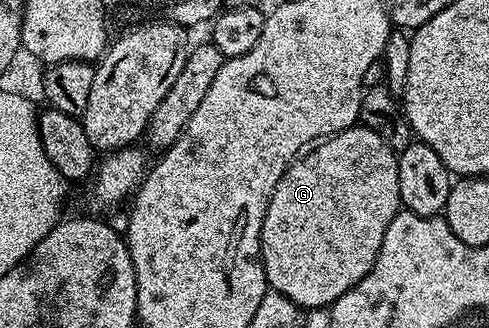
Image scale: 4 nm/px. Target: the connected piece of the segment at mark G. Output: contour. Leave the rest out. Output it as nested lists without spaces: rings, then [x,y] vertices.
[[[353,126],[341,132],[335,132],[332,136],[319,141],[311,150],[305,151],[303,155],[293,160],[292,165],[286,170],[286,174],[282,174],[282,178],[268,203],[266,218],[262,222],[260,261],[264,264],[264,276],[268,279],[268,287],[271,291],[290,298],[290,302],[294,302],[301,310],[327,309],[338,298],[342,298],[342,294],[346,294],[346,290],[350,290],[358,281],[366,278],[366,274],[372,269],[378,258],[382,238],[386,238],[386,226],[390,226],[390,222],[402,208],[398,194],[398,162],[396,158],[397,153],[393,152],[390,146],[386,146],[386,142],[382,142],[382,138],[378,138],[378,134],[374,134],[374,130],[363,126]]]

